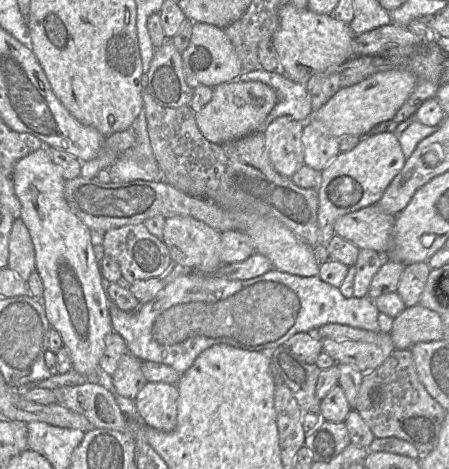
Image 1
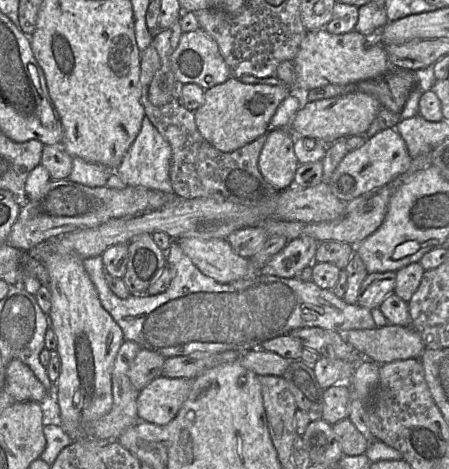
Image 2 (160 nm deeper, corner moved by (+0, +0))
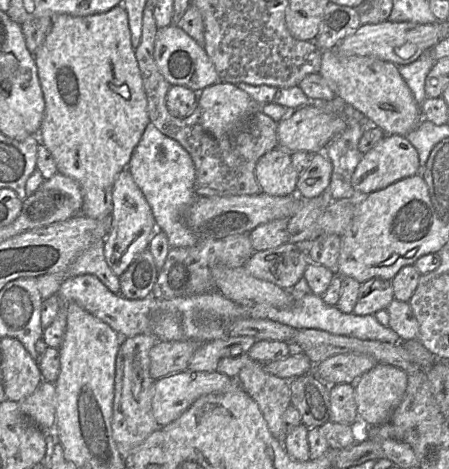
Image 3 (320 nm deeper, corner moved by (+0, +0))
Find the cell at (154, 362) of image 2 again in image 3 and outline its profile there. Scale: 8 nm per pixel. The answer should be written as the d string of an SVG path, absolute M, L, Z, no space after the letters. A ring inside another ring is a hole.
M193 340L157 342L149 351L150 376L158 380L187 369L201 343Z

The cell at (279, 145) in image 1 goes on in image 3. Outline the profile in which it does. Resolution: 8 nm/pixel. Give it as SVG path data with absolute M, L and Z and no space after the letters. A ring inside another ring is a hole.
M279 146L264 154L255 167L261 192L271 196L296 194L298 175L292 165L291 152Z

